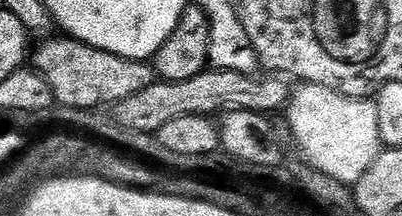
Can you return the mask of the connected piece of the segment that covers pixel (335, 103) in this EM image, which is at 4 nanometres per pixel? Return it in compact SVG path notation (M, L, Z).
M310 84L300 85L300 90L296 89L291 95L291 101L286 107L285 115L287 114L287 122L291 125L291 134L295 137L297 145L303 149L303 154L312 162L314 169L320 174L325 176L333 176L333 180L338 182L346 182L348 184L354 184L357 180L361 180L361 176L365 176L365 172L369 172L369 164L373 164L373 160L377 160L379 151L381 149L381 143L379 141L379 133L377 132L377 108L374 101L366 98L350 98L344 94L339 94L336 90L330 90L324 86L313 86Z

